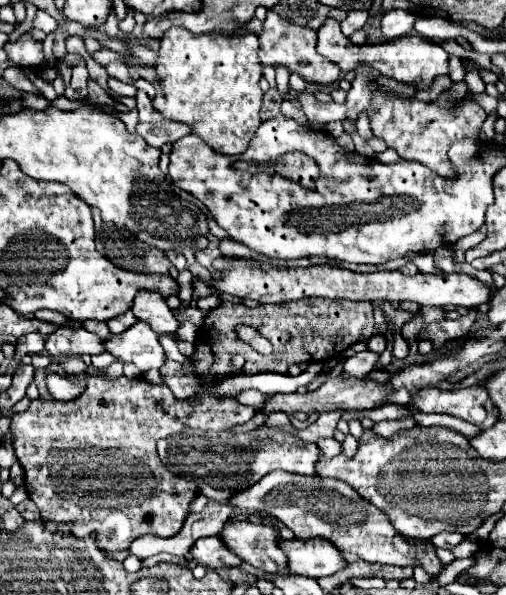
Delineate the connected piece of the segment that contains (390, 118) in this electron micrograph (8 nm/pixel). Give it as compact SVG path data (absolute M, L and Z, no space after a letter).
M378 85L370 87L372 101L368 107L368 119L372 133L388 143L388 147L396 149L402 159L420 161L438 175L446 179L456 179L456 169L448 159L448 149L454 141L462 137L480 137L480 127L486 119L486 113L480 105L454 105L450 109L442 109L436 103L412 101L408 97L398 97L382 91Z

